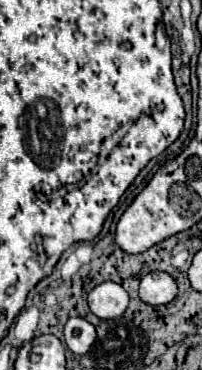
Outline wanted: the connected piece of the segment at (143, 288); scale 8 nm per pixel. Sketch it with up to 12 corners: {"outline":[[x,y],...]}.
{"outline":[[166,272],[140,280],[140,300],[152,306],[176,298],[176,282]]}

